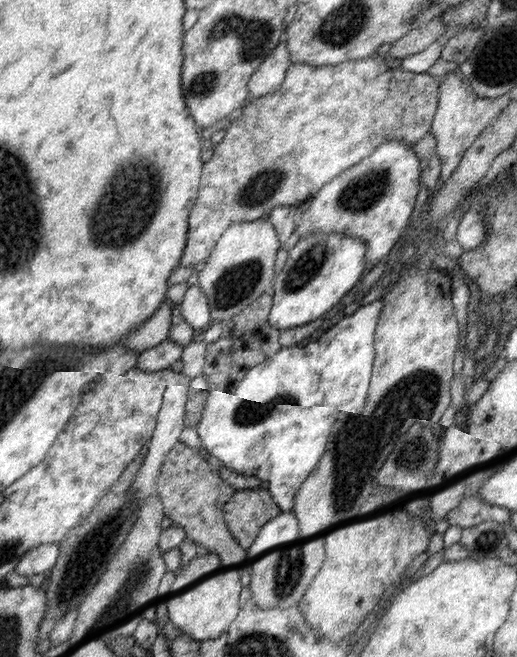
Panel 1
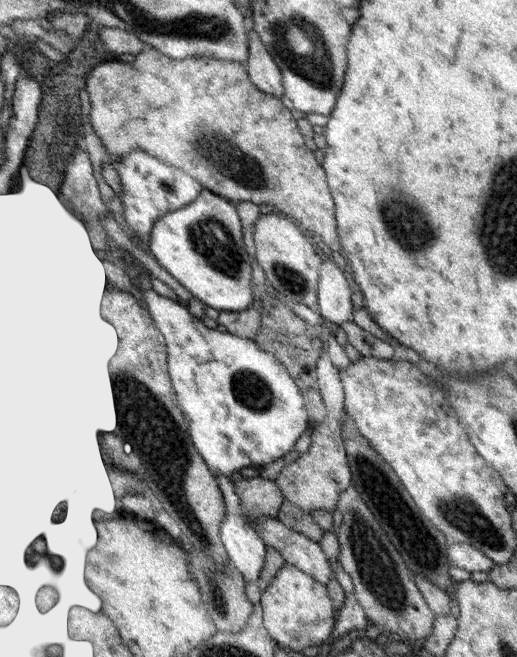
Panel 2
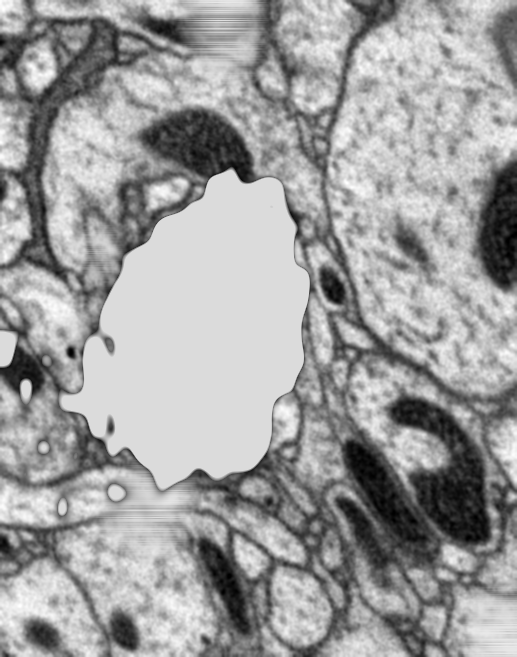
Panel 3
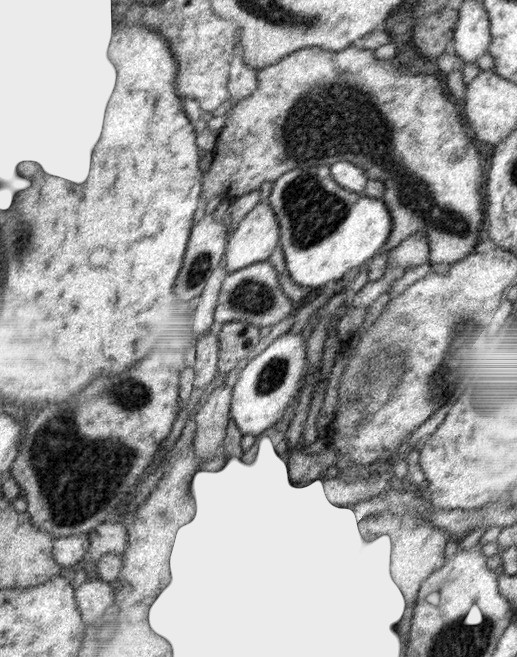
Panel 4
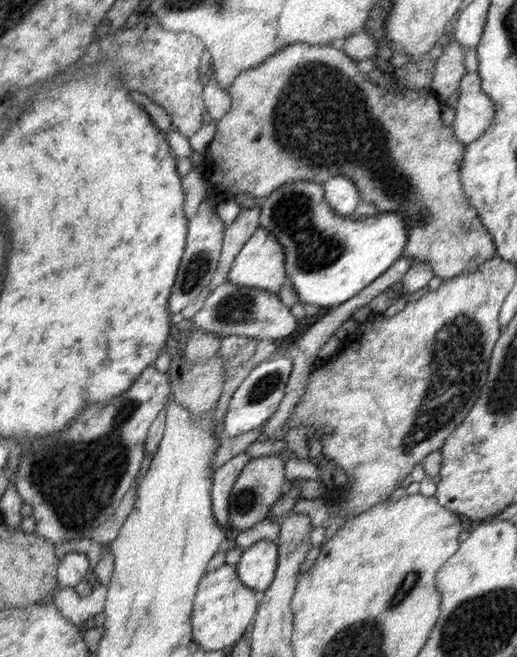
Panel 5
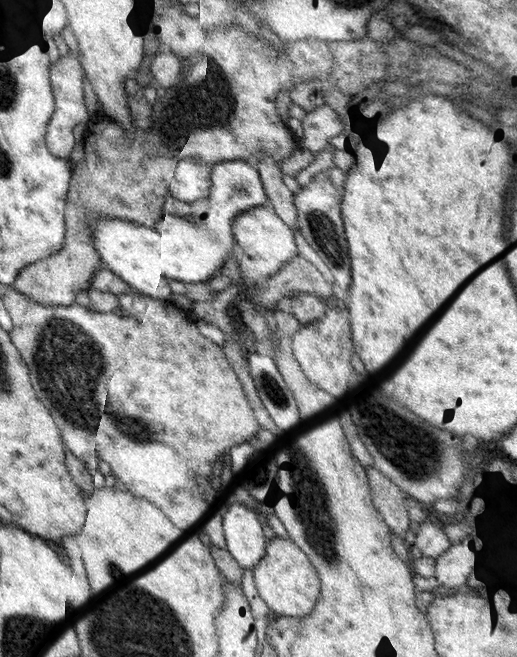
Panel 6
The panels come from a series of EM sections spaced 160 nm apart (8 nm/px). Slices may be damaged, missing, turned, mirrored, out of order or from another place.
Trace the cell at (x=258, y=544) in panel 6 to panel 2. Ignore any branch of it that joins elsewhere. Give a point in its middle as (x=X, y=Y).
(x=246, y=552)

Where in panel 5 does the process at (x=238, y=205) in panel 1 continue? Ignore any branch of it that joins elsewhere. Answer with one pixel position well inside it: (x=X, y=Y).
(x=308, y=112)

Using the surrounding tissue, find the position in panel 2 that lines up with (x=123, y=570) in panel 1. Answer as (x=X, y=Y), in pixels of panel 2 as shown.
(x=388, y=561)

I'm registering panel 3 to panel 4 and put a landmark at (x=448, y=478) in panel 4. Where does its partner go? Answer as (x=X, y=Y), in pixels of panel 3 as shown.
(x=58, y=467)

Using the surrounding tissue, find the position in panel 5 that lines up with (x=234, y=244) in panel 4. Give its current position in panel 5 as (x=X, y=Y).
(x=229, y=265)

